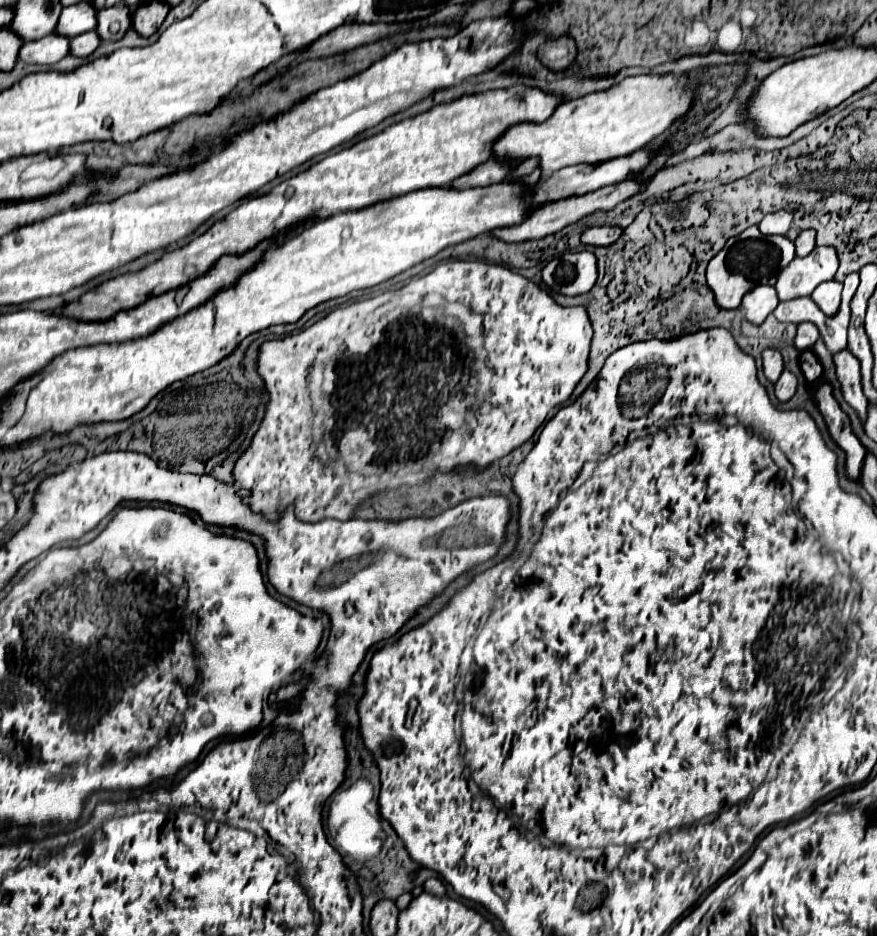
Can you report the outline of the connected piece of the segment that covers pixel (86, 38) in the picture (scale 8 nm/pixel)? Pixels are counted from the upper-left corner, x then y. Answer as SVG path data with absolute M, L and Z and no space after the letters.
M85 32L85 34L79 34L71 40L71 54L73 56L79 56L79 58L85 58L89 54L93 54L97 50L97 46L101 44L97 32Z

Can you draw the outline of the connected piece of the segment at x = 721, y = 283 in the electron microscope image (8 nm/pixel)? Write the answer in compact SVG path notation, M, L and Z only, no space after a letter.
M753 224L731 236L725 242L725 248L719 250L707 264L707 284L715 294L715 300L721 308L739 308L745 292L755 288L757 284L773 286L777 282L779 272L795 258L795 246L787 236L763 236L759 234L759 226Z

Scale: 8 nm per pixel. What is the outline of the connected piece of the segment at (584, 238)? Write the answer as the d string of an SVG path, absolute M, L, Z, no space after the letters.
M593 226L593 228L587 228L583 234L581 234L581 242L583 244L599 244L599 246L609 246L613 244L619 236L621 236L621 228L615 228L615 226Z

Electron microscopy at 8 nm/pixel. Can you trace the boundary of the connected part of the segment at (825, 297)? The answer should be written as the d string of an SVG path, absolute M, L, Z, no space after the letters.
M827 280L827 282L819 284L819 288L815 288L811 298L825 314L833 316L837 312L837 308L839 308L839 302L841 302L841 288L843 288L841 282Z

